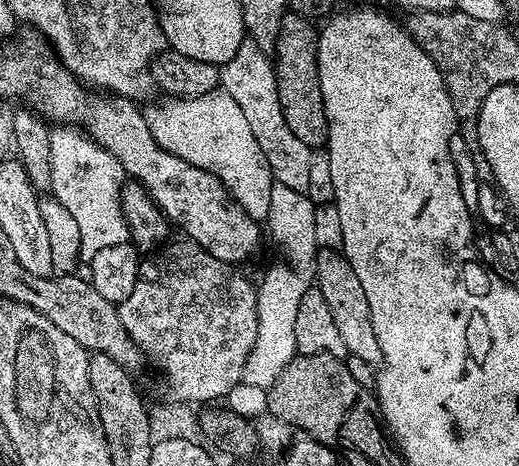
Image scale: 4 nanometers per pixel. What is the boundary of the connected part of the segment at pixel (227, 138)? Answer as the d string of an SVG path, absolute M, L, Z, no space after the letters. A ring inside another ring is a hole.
M222 89L192 99L167 97L164 100L145 111L145 122L157 145L181 157L181 161L189 161L189 165L216 175L250 219L266 220L273 182L271 169L264 162L261 148L237 102Z

